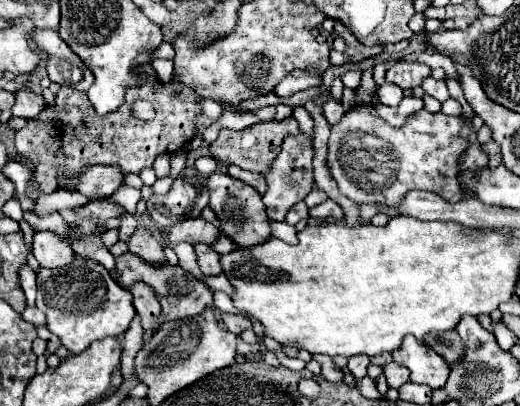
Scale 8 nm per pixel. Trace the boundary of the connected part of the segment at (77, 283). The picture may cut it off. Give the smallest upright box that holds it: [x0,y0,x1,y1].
[36,256,136,354]

